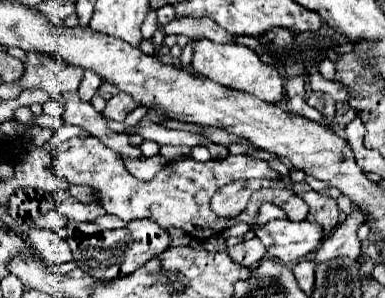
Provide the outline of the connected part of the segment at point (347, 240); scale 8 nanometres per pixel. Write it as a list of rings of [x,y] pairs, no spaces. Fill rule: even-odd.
[[[354,207],[354,213],[346,217],[344,223],[340,223],[332,235],[328,235],[320,249],[316,251],[312,263],[320,265],[326,263],[334,257],[350,257],[356,259],[360,255],[360,239],[356,237],[356,229],[360,223],[366,221],[366,215],[362,215],[362,211],[358,211],[358,207]]]

